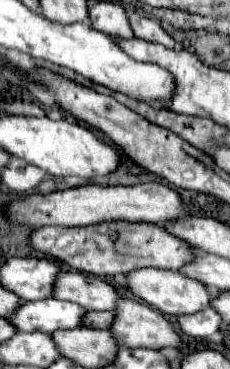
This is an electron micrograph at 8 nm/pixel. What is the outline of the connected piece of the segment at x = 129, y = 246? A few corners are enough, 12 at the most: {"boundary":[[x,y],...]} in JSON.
{"boundary":[[128,221],[42,227],[30,245],[80,273],[178,269],[192,247]]}

